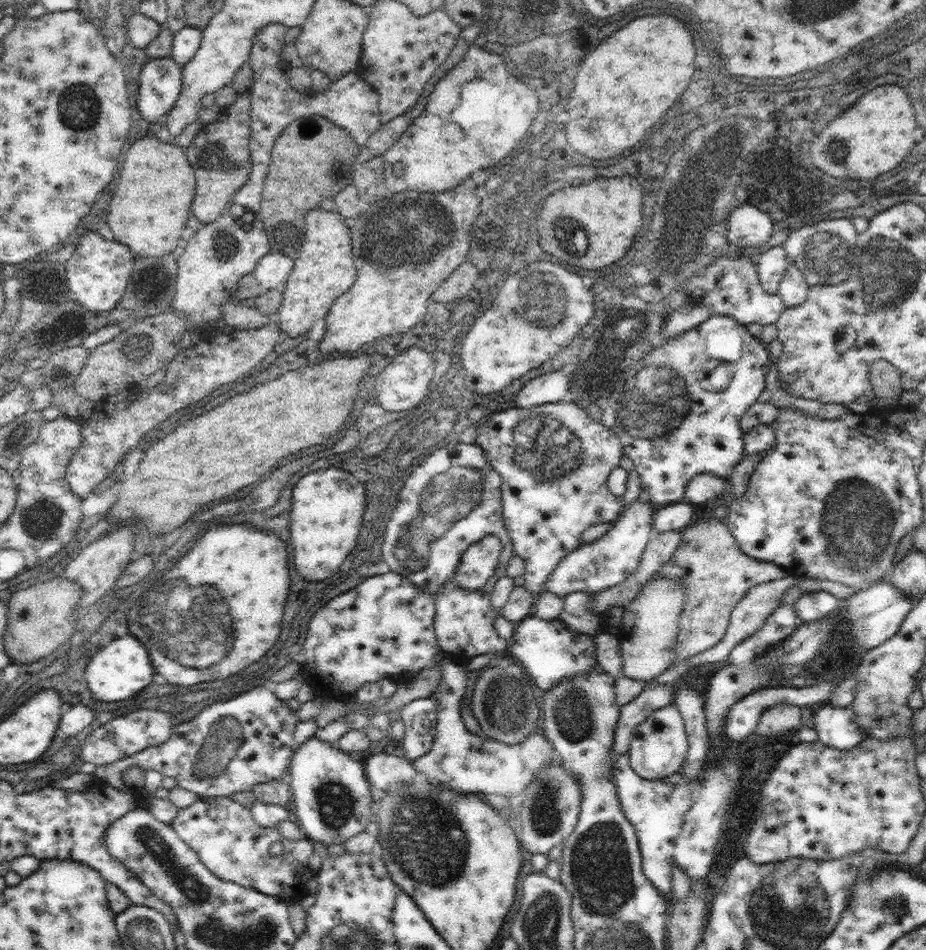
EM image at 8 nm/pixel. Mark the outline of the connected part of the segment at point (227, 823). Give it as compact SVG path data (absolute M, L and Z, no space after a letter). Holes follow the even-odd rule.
M198 797L188 808L178 809L176 816L172 819L171 826L177 836L183 842L186 842L186 845L193 851L196 851L206 868L209 868L218 878L259 890L262 894L279 898L286 903L300 900L307 894L306 886L301 884L301 878L297 875L297 866L309 867L314 842L308 838L304 840L284 840L275 827L260 826L254 820L251 809L235 802L231 797ZM276 842L283 845L281 855L271 854L271 845Z

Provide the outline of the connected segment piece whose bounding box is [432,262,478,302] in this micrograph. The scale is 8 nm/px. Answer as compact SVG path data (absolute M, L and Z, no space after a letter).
M463 262L456 271L450 274L444 282L440 283L440 286L434 290L434 300L436 302L452 302L452 300L458 300L462 296L466 296L474 282L478 278L478 270L472 262Z

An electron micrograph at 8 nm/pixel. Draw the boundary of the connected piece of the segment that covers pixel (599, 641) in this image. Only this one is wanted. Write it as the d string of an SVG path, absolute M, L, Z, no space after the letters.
M601 631L592 638L596 647L597 664L602 671L614 678L622 676L623 666L619 637Z

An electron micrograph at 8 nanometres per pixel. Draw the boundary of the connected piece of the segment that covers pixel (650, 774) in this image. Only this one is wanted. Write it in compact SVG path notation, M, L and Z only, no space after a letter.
M669 705L652 712L646 720L640 723L631 733L629 751L632 768L648 780L664 779L678 773L688 757L688 734L678 708Z

